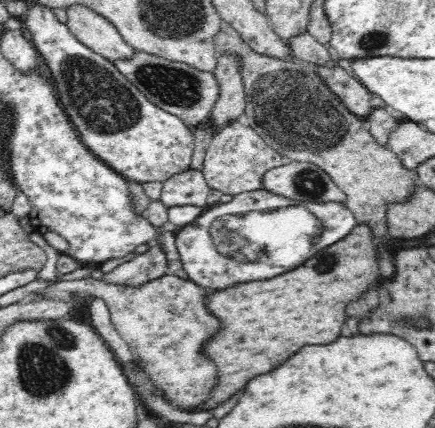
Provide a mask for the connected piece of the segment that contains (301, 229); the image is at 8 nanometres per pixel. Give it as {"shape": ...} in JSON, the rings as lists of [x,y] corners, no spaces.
{"shape":[[[258,189],[234,195],[229,203],[218,202],[205,208],[195,222],[177,230],[177,245],[184,269],[192,282],[206,290],[224,290],[228,284],[272,278],[276,274],[294,270],[320,250],[343,240],[356,226],[358,225],[352,211],[344,204],[306,204]]]}

